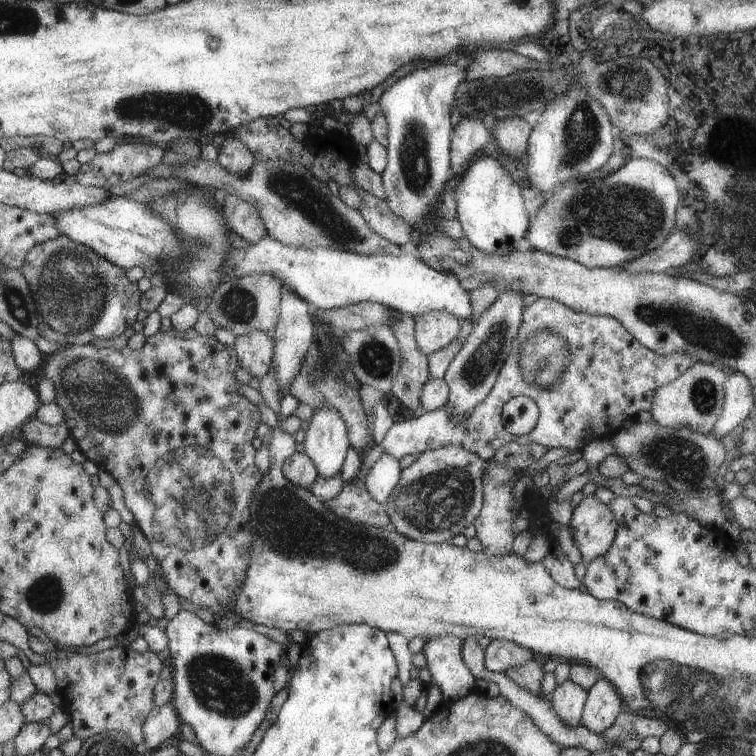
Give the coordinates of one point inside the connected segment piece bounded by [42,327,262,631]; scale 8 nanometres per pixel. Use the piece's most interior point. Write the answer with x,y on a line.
166,421

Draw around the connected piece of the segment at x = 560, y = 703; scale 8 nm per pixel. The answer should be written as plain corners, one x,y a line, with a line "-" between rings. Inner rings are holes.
568,679
551,692
549,699
554,712
564,723
576,726
581,722
583,706
587,699
587,690

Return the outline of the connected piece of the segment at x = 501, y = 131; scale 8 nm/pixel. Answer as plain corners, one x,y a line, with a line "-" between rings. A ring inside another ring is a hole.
508,118
498,122
491,130
498,146
510,154
520,156
524,150
528,150
528,140
533,130
533,122
524,122
522,118

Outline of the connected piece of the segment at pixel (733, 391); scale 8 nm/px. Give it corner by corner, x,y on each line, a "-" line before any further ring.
729,372
725,384
725,408
717,420
712,434
718,439
729,434
733,428
740,427
755,408
752,382
743,372

